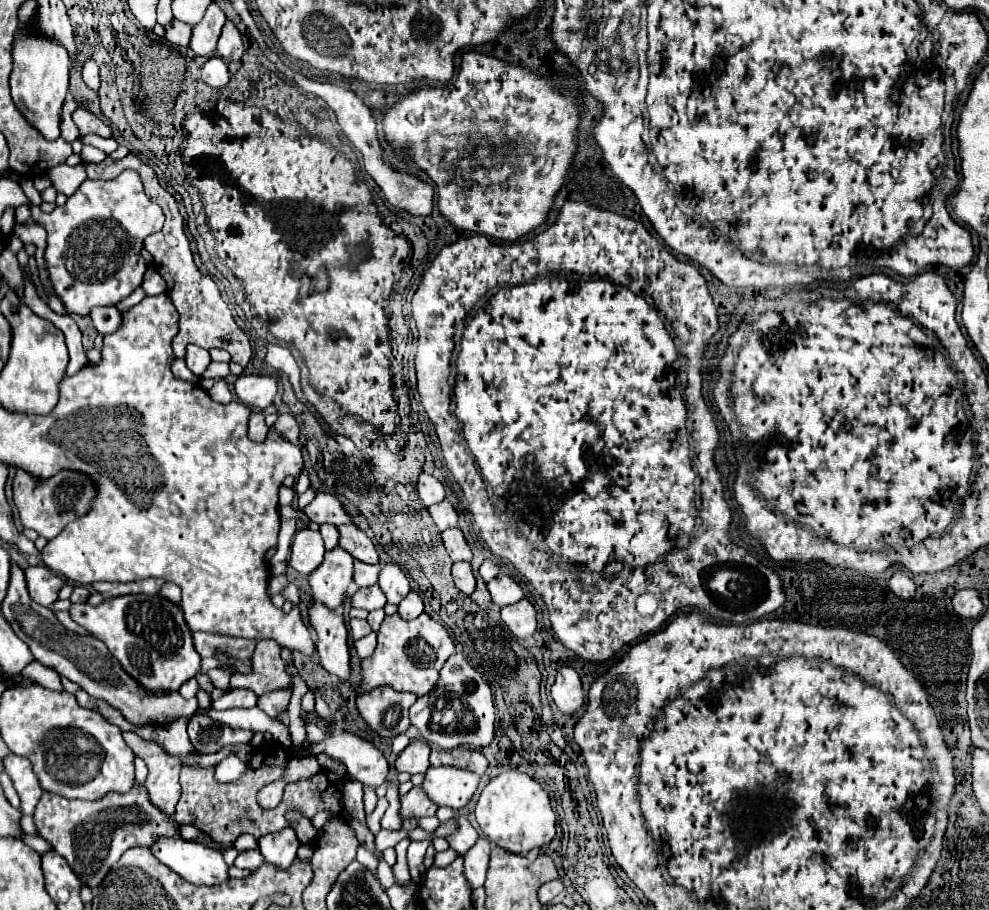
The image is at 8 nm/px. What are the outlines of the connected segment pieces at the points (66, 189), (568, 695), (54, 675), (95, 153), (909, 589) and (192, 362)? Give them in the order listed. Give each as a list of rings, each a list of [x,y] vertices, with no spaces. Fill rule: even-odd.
[[[66,163],[56,165],[56,167],[48,169],[46,175],[52,181],[52,185],[56,187],[56,191],[64,193],[66,197],[70,197],[76,191],[76,185],[80,185],[86,179],[84,163],[80,163],[76,167],[68,167]]]
[[[564,665],[556,675],[550,695],[554,703],[558,705],[560,713],[564,715],[578,713],[584,705],[584,693],[582,693],[582,683],[580,683],[578,673],[572,667]]]
[[[37,660],[27,665],[21,675],[51,690],[62,691],[64,689],[59,674],[53,669],[48,669]]]
[[[84,145],[82,151],[80,151],[80,157],[82,157],[82,161],[94,161],[94,163],[98,163],[98,161],[102,161],[106,157],[106,153],[102,153],[100,149],[96,149],[92,145]]]
[[[896,569],[896,571],[894,571],[894,575],[892,575],[890,581],[888,581],[888,587],[890,587],[892,593],[896,593],[896,595],[900,595],[900,597],[904,597],[904,599],[910,599],[910,597],[914,595],[914,591],[916,591],[914,581],[912,581],[912,579],[908,577],[908,573],[902,571],[902,569]]]
[[[188,345],[184,361],[186,361],[188,369],[190,369],[194,375],[200,377],[200,375],[204,373],[204,369],[208,367],[208,363],[210,363],[210,355],[208,355],[206,349],[202,349],[202,347],[198,347],[198,345]]]

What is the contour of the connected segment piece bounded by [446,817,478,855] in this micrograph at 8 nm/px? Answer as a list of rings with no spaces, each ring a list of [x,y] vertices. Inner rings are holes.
[[[458,817],[458,823],[460,823],[458,831],[452,833],[446,841],[450,843],[450,847],[452,847],[456,853],[464,855],[464,853],[478,841],[478,833],[474,831],[474,827],[472,827],[464,817]]]

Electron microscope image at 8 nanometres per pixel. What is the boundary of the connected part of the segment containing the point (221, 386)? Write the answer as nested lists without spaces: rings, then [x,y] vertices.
[[[222,379],[214,383],[214,387],[210,389],[210,397],[212,397],[216,403],[230,403],[230,401],[234,399],[234,395],[230,393],[228,385],[226,385]]]

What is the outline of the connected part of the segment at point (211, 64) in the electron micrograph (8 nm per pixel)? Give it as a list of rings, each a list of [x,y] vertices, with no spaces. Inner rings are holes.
[[[210,57],[204,65],[202,65],[202,79],[210,85],[210,87],[224,87],[228,83],[228,65],[224,63],[224,59],[220,57]]]

